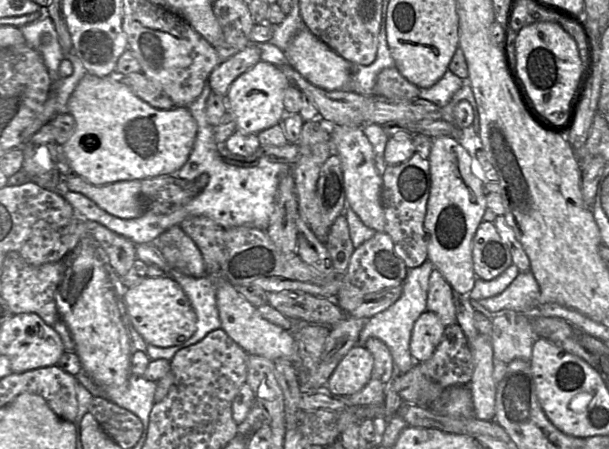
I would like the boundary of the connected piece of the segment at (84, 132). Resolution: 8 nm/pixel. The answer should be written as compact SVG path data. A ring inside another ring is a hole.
M86 73L71 94L66 110L74 117L75 127L64 143L63 151L72 173L92 185L175 174L188 161L198 130L197 122L188 107L156 109L134 95L115 74L98 77Z

